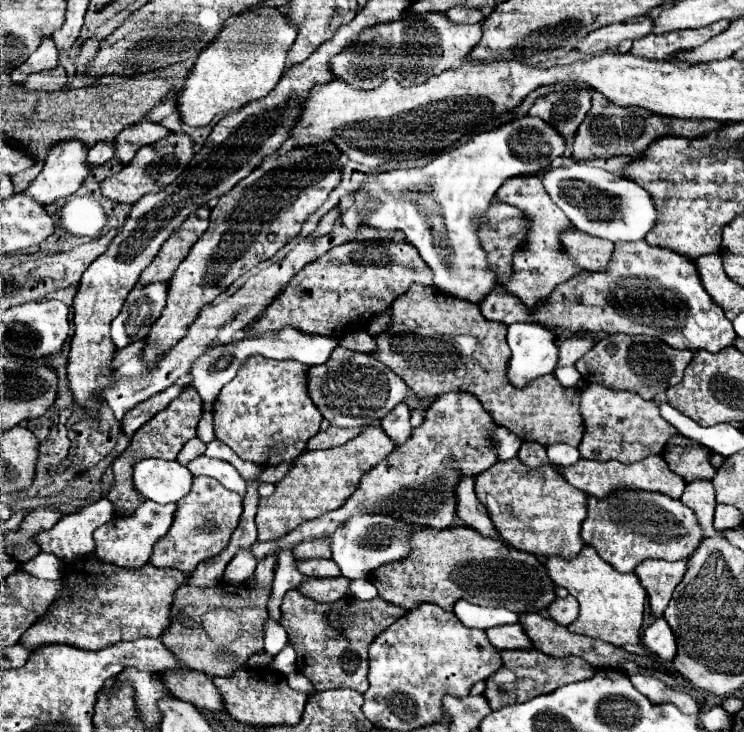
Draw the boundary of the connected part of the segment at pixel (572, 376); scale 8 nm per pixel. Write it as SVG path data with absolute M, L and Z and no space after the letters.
M574 366L560 368L560 370L554 372L554 376L558 378L558 382L560 382L564 388L578 388L578 386L580 386L580 374L576 372Z

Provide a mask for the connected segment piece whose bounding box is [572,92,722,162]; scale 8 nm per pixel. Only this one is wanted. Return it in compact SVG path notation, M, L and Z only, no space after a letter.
M600 92L592 94L592 108L586 114L584 122L580 124L574 144L572 144L572 158L576 162L586 162L586 160L596 160L596 158L612 158L612 156L630 156L630 158L640 158L644 156L646 148L656 142L658 138L664 136L682 136L688 140L700 138L704 134L710 134L714 130L720 130L722 124L716 120L680 120L680 118L668 118L668 116L658 116L652 114L644 108L638 106L616 106L608 102Z

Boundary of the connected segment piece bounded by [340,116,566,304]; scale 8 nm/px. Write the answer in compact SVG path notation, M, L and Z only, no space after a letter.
M532 116L516 118L440 154L422 168L398 168L378 174L358 190L354 204L342 210L340 222L350 230L362 224L380 230L402 230L430 266L434 286L440 292L478 304L498 284L478 238L482 214L486 214L496 190L508 178L536 174L548 168L548 162L562 156L564 150L566 142L544 120Z

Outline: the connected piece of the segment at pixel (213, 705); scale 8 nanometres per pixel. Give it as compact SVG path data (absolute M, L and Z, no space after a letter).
M196 670L184 672L164 672L162 674L164 686L180 700L194 704L200 710L220 712L224 710L222 694L214 688L212 678Z

